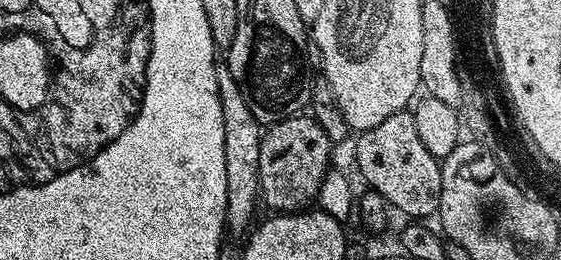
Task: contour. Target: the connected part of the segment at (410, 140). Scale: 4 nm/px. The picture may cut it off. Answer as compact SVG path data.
M410 110L385 117L381 125L362 132L356 139L359 140L355 143L355 163L370 190L379 193L395 211L411 215L407 217L415 221L426 220L426 215L434 216L438 212L443 168L440 160L421 142L417 121Z

